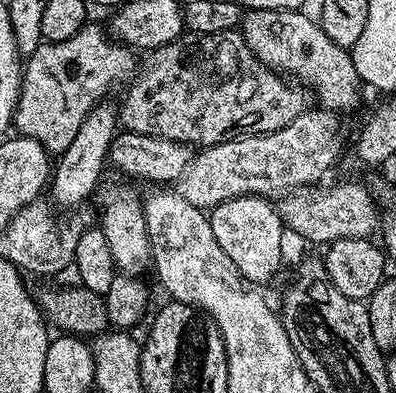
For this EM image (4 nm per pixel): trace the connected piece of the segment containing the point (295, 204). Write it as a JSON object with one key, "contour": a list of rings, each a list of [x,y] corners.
{"contour":[[[338,183],[335,187],[297,187],[277,200],[285,230],[310,243],[329,245],[341,239],[370,239],[380,227],[380,208],[363,183]]]}

